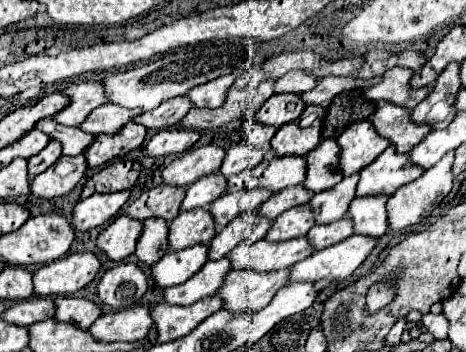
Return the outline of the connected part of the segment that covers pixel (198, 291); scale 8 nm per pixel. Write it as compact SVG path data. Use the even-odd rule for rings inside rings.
M221 258L215 262L207 262L195 276L191 276L187 282L179 284L179 286L171 286L167 290L163 290L163 300L167 304L175 304L175 306L187 306L187 304L195 304L207 296L213 296L221 284L223 284L223 276L231 270L231 262L229 258Z

